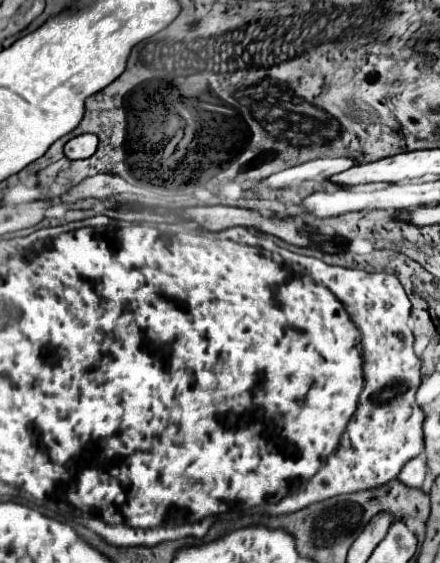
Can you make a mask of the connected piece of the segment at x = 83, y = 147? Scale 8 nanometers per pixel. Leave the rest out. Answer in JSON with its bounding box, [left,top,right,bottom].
[64,134,98,160]

